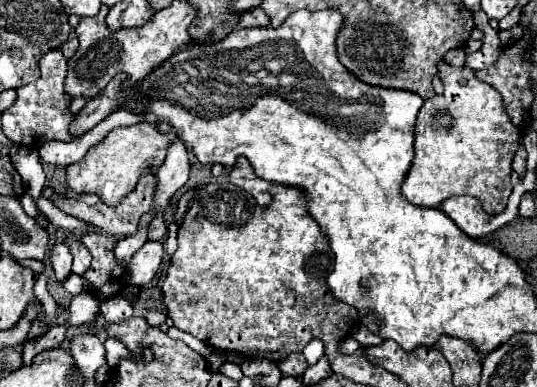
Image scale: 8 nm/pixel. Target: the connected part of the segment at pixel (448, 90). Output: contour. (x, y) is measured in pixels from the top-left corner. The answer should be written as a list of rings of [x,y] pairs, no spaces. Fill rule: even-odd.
[[[440,63],[438,77],[444,83],[444,93],[424,101],[418,113],[414,159],[400,193],[418,207],[438,207],[448,197],[470,195],[482,203],[486,213],[502,213],[512,193],[512,157],[520,131],[508,121],[500,93],[478,81],[472,69]]]

